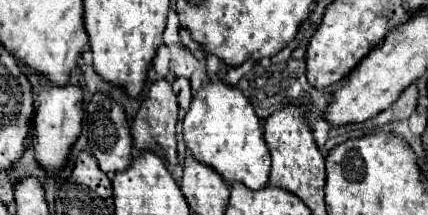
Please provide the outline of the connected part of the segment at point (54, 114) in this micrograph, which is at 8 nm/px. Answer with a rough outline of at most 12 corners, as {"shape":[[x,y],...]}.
{"shape":[[44,75],[34,151],[56,173],[82,125],[82,87]]}

